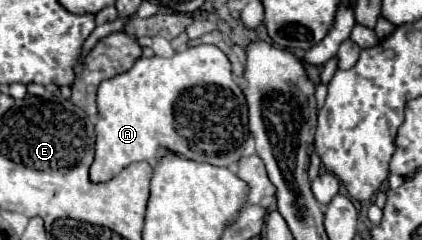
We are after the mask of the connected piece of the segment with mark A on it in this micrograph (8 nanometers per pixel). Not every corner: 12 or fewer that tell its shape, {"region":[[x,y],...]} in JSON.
{"region":[[217,46],[97,90],[89,180],[161,150],[229,166],[245,96]]}

